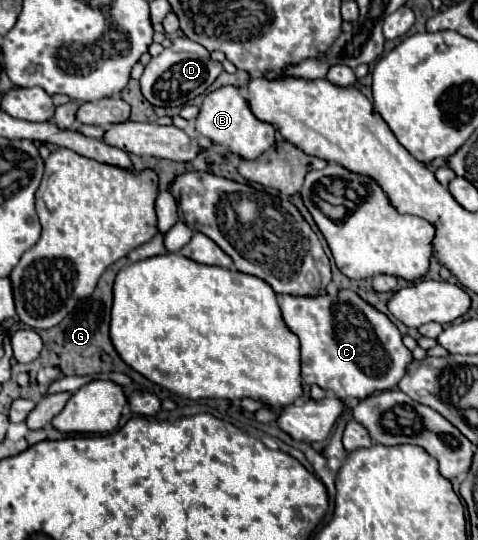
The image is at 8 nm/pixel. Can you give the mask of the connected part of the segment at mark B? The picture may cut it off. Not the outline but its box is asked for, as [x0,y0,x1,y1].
[196,86,276,158]

